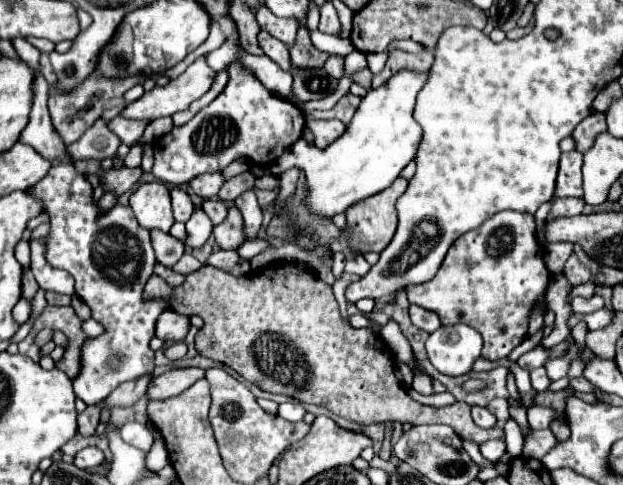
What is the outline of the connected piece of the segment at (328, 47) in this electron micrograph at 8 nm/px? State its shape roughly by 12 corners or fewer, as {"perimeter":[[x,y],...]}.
{"perimeter":[[310,31],[314,47],[346,57],[352,41],[320,31]]}

